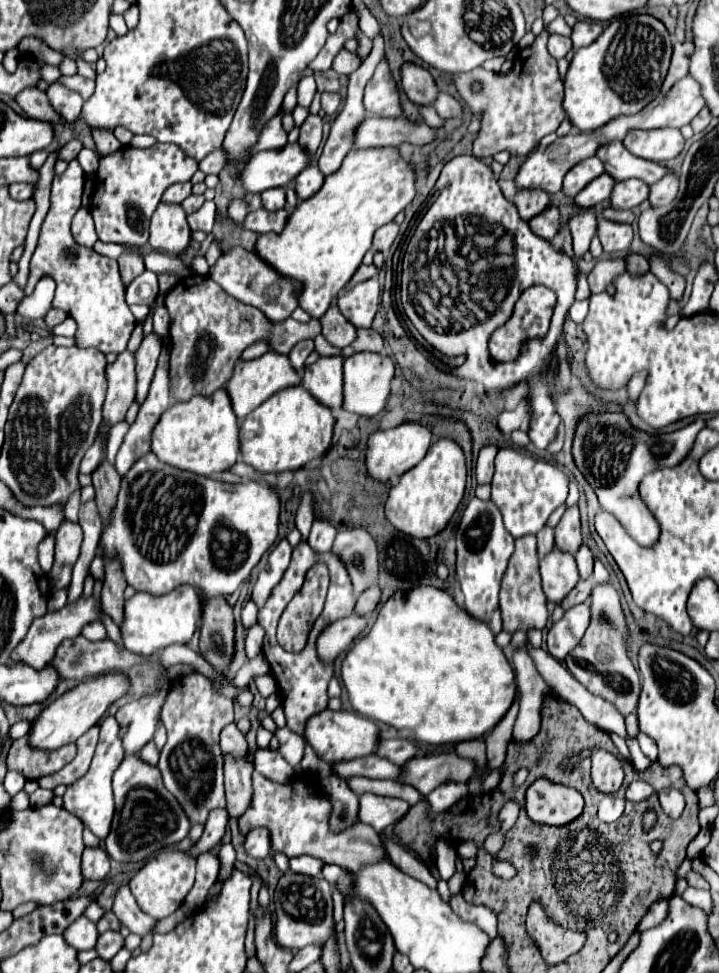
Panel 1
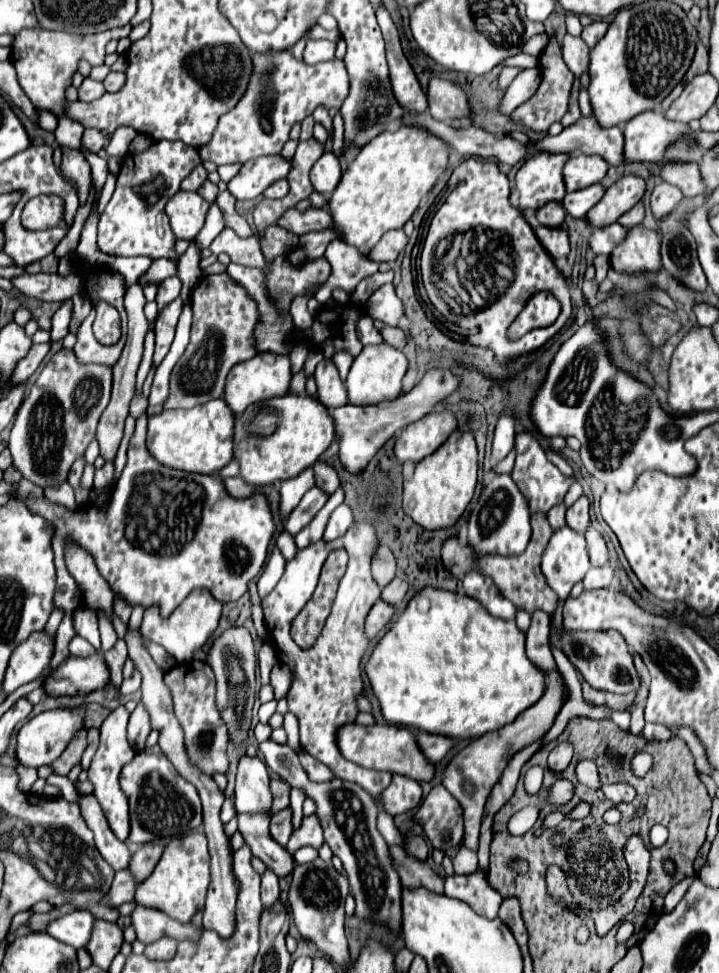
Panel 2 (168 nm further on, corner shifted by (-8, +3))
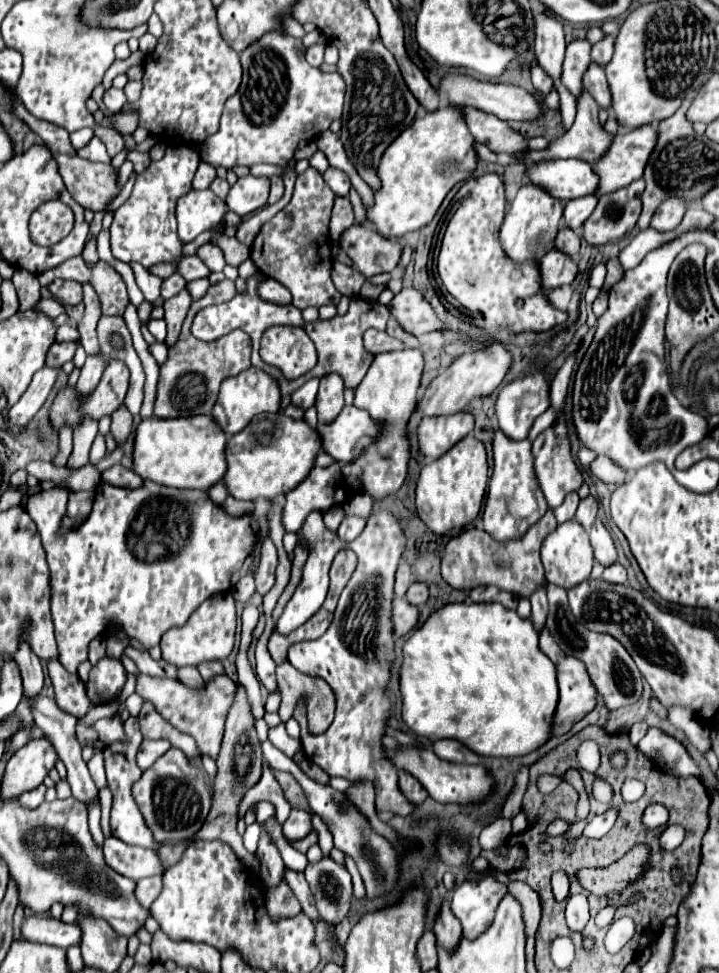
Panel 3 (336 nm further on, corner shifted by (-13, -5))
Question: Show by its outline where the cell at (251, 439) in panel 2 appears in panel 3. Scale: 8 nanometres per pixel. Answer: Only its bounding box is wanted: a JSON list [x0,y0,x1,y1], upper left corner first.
[225,413,323,501]

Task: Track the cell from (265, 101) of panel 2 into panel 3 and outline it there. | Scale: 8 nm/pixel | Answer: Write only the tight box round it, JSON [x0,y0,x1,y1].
[201,35,345,167]

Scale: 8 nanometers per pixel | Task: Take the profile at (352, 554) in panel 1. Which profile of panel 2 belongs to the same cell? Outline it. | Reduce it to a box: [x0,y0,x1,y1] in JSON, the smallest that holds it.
[372,545,396,587]

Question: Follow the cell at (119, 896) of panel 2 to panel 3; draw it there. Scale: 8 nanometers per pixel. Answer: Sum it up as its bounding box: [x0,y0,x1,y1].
[135,875,161,909]

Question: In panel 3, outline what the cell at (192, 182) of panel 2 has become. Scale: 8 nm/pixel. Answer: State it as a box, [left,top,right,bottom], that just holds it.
[193,163,215,191]

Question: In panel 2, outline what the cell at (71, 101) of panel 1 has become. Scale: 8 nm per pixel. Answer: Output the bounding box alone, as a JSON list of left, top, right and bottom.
[78,79,106,101]

